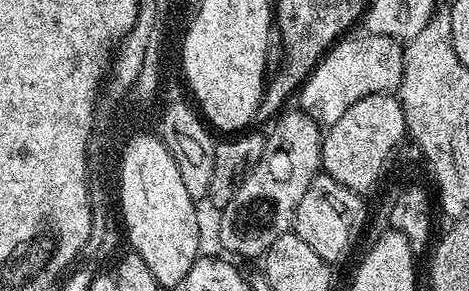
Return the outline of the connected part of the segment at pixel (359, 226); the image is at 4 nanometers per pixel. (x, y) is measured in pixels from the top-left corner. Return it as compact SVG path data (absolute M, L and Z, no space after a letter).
M318 174L299 201L291 231L303 238L303 242L307 242L307 246L311 246L311 250L323 258L323 262L338 266L352 254L365 228L365 204L361 200L364 199L358 193L347 190L347 186L339 186L335 178Z

